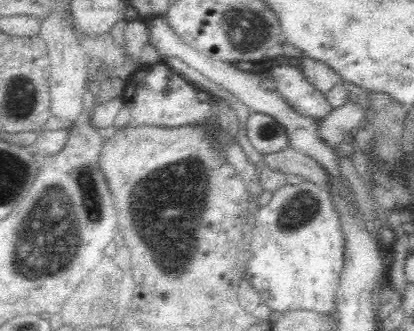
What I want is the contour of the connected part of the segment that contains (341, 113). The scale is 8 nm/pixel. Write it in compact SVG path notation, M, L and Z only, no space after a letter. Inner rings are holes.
M347 100L320 120L320 137L326 145L336 149L339 143L348 140L352 130L360 128L360 124L367 120L367 114L367 106Z

